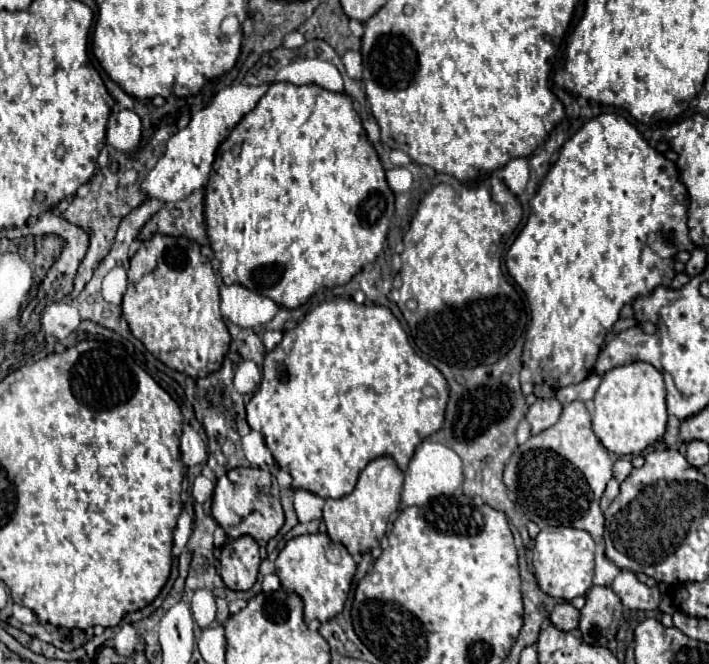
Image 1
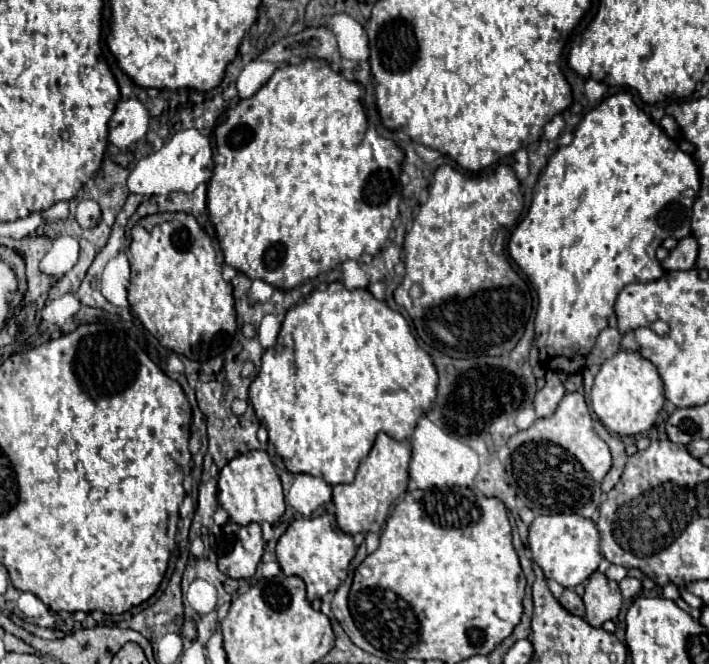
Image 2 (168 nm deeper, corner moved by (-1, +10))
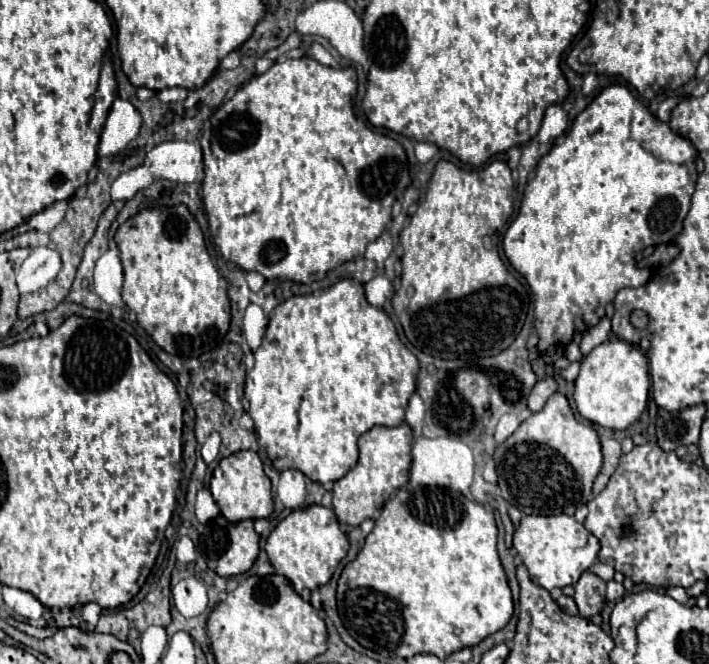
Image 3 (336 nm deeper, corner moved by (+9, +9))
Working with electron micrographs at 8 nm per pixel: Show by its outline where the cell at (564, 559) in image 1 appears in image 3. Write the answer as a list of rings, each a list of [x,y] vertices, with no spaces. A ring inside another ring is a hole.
[[[524,516],[514,532],[514,548],[530,572],[530,578],[546,590],[576,584],[580,574],[586,572],[598,556],[598,538],[576,522],[576,518],[560,516]]]

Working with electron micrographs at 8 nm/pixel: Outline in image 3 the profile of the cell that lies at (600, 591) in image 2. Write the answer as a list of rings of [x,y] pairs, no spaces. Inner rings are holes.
[[[584,572],[574,588],[576,588],[574,602],[578,604],[580,616],[582,616],[582,618],[592,618],[594,614],[600,614],[604,602],[602,602],[602,604],[592,604],[590,598],[594,598],[594,596],[598,596],[598,594],[600,594],[600,598],[604,598],[604,594],[606,594],[606,582],[600,580],[600,578],[598,578],[596,574],[592,574],[592,572]]]

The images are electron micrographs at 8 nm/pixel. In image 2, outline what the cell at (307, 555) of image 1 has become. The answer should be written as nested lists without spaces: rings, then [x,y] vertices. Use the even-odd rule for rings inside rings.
[[[320,515],[314,519],[296,519],[284,531],[276,545],[276,559],[286,575],[302,577],[306,583],[308,599],[320,599],[330,591],[336,591],[340,583],[348,575],[348,565],[356,555],[356,545],[350,535],[334,529],[328,515]]]

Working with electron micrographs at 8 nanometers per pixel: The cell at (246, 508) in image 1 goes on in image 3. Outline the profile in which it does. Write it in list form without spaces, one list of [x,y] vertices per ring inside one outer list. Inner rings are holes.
[[[242,450],[220,460],[220,464],[213,471],[209,488],[228,522],[240,522],[246,518],[268,518],[272,514],[270,478],[264,474],[262,462],[252,450]]]

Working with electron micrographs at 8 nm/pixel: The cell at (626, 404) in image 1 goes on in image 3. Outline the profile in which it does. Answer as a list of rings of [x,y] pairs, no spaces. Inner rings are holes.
[[[608,340],[596,346],[580,364],[582,368],[574,390],[574,400],[580,416],[610,430],[630,428],[648,404],[650,378],[646,356],[624,340]]]

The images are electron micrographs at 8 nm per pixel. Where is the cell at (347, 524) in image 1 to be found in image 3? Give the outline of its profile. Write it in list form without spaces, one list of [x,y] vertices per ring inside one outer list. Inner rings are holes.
[[[400,424],[396,428],[374,426],[358,438],[358,464],[344,478],[336,480],[332,488],[332,510],[340,524],[360,526],[364,520],[374,518],[374,514],[384,506],[384,502],[408,484],[410,442],[412,432],[406,424]]]

